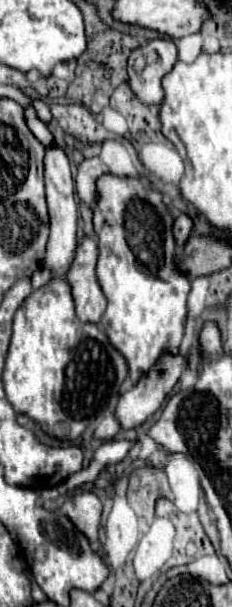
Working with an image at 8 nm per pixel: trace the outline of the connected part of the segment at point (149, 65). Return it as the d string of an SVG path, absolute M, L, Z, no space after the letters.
M169 38L149 40L131 52L127 62L129 86L143 104L161 104L161 78L173 68L177 60L177 46Z

